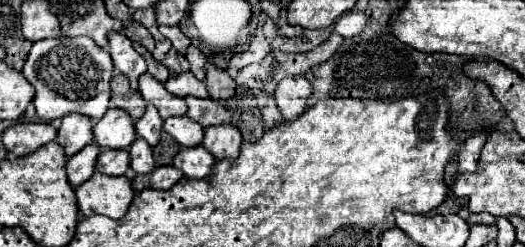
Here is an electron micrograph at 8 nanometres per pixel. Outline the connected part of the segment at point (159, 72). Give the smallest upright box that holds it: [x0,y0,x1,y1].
[141,51,169,83]

